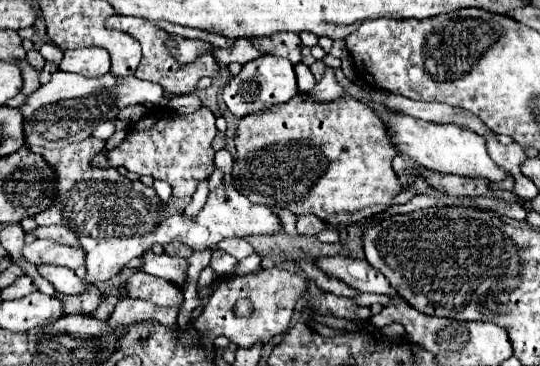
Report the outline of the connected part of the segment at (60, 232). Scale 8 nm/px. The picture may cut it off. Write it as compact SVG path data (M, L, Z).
M53 225L53 227L37 227L31 231L37 239L51 239L51 241L57 241L57 243L63 243L63 245L75 245L79 247L79 241L75 237L75 233L71 233L69 227L65 225Z

